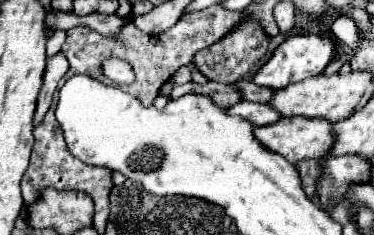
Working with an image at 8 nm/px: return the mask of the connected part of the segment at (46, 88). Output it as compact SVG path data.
M62 52L54 54L48 58L48 64L46 64L46 72L44 72L44 84L42 84L42 90L40 90L40 96L38 96L38 108L36 108L36 116L34 116L34 126L38 126L44 118L44 114L48 112L50 104L52 104L52 96L54 96L54 90L60 82L60 78L68 72L68 60Z

